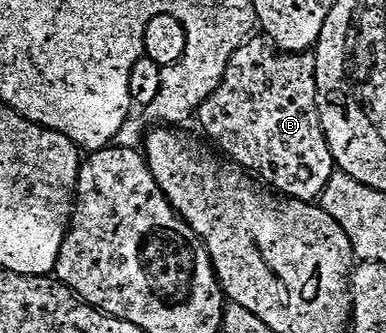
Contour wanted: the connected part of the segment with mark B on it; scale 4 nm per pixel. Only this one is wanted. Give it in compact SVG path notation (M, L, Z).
M249 36L236 48L234 55L230 55L230 63L220 76L220 82L194 117L200 120L205 135L225 158L233 157L228 159L285 198L315 202L334 172L334 162L316 110L316 59L311 52L277 51L263 36Z

